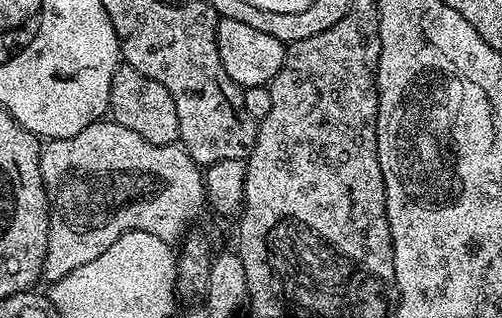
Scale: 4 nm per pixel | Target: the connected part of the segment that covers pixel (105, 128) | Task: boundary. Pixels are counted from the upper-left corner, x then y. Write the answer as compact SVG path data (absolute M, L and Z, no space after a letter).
M110 119L97 120L72 137L48 140L42 146L39 162L49 211L49 247L43 277L51 283L60 281L69 271L77 271L77 267L85 267L85 263L113 247L121 235L134 229L175 243L188 232L187 224L205 209L203 174L186 149L178 144L154 145L141 139L137 131L129 131L129 127Z

